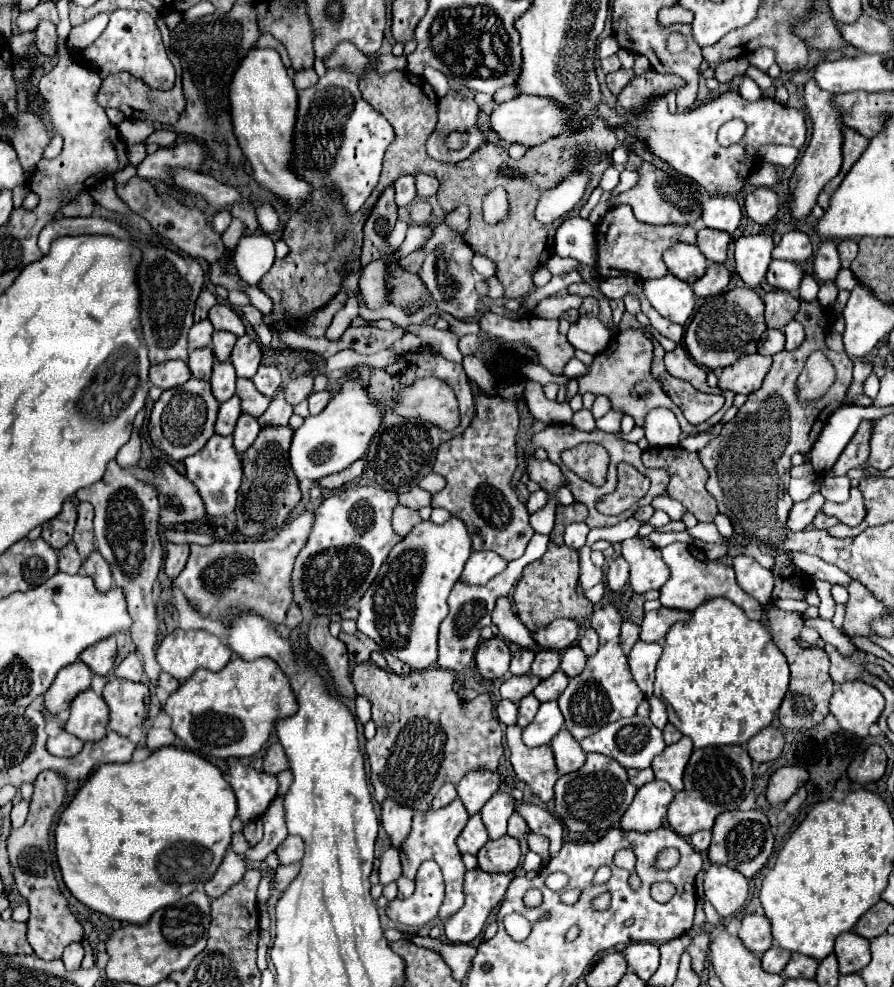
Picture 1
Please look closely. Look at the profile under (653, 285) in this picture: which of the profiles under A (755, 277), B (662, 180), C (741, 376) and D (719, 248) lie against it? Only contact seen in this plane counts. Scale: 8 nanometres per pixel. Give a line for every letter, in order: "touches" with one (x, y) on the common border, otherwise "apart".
A: apart
B: apart
C: apart
D: apart

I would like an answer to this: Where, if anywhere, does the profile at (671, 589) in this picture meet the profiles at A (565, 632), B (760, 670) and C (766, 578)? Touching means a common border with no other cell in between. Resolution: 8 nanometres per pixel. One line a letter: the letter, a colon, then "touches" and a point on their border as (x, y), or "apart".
A: apart
B: touches (733, 602)
C: touches (743, 589)

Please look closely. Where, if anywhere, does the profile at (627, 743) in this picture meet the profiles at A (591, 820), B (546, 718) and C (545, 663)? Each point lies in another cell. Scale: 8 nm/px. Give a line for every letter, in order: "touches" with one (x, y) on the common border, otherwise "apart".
A: touches (611, 758)
B: apart
C: apart

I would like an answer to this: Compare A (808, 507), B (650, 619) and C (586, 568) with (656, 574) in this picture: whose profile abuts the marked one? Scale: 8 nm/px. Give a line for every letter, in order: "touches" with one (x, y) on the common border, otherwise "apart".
A: apart
B: apart
C: apart

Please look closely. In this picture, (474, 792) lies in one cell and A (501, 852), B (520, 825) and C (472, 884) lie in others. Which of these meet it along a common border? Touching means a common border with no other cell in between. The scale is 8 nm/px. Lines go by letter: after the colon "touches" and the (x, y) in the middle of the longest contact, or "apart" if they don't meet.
A: apart
B: apart
C: apart

